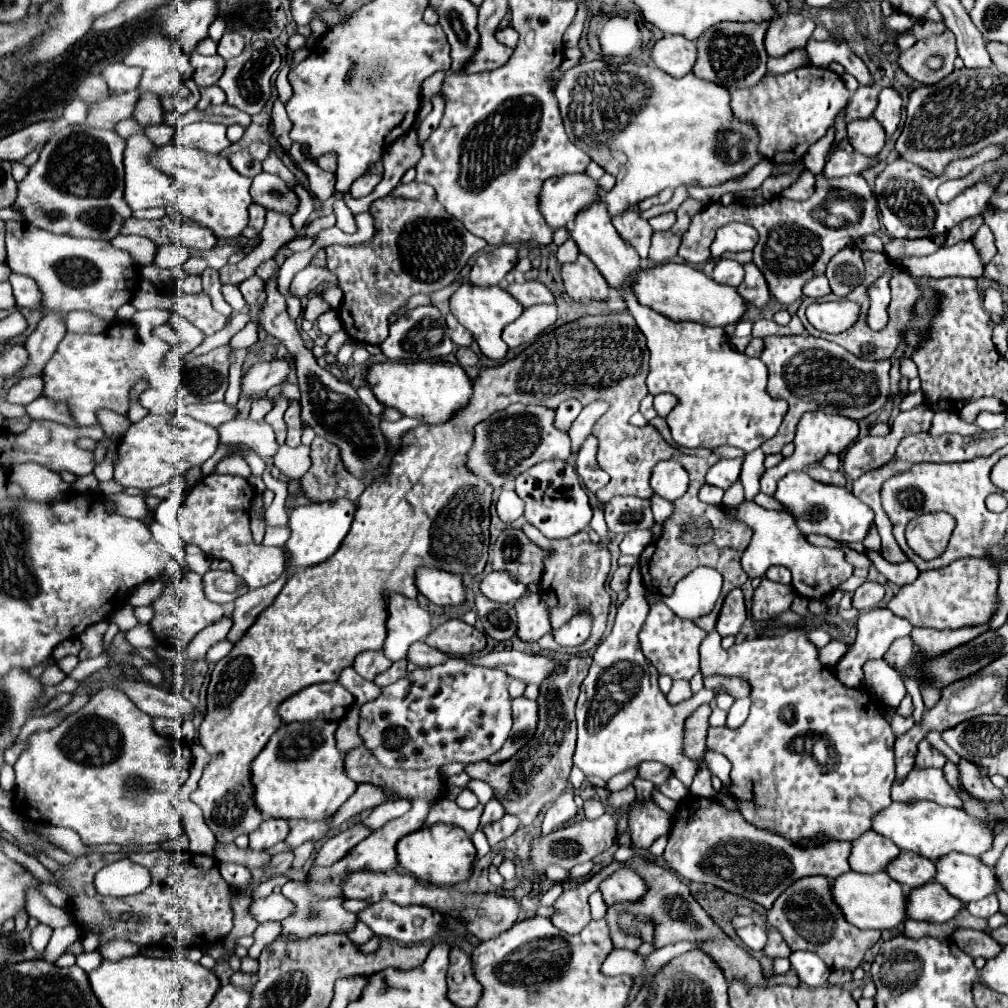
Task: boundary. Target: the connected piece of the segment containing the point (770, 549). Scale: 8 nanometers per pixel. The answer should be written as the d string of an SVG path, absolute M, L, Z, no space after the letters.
M744 501L738 507L724 505L724 509L728 509L728 513L736 513L736 517L740 517L740 521L744 521L752 529L752 541L742 555L742 569L750 579L762 577L766 569L772 565L782 565L792 571L792 587L800 597L822 599L834 593L838 585L844 583L848 577L852 577L854 567L844 559L844 553L840 549L810 545L806 537L800 533L792 515L784 511L768 511L748 501Z

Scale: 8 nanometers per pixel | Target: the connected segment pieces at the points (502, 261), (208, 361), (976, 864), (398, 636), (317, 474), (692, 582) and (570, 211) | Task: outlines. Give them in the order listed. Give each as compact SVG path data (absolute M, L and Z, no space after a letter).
M500 245L490 253L484 253L476 259L468 281L476 285L498 285L506 273L516 267L518 251L512 245Z
M230 345L216 347L206 355L188 359L180 369L182 387L188 389L200 403L224 401L230 367L228 349Z
M948 853L934 861L936 875L934 881L940 883L952 897L962 903L978 901L988 893L994 893L998 879L994 871L980 863L978 857L964 853Z
M386 593L386 611L388 637L384 643L384 655L398 661L406 657L408 647L414 641L424 639L432 631L430 615L420 607L418 599L410 599L400 593Z
M316 437L312 441L312 467L300 479L308 497L316 501L334 501L340 497L358 501L366 485L360 485L360 479L354 479L342 463L340 449L326 441L324 437Z
M698 567L680 579L674 587L674 593L662 597L662 601L680 617L696 621L704 615L710 615L722 589L722 577L710 567Z
M586 173L550 177L542 185L538 209L544 221L552 229L558 229L568 225L574 215L596 201L596 197L598 185Z

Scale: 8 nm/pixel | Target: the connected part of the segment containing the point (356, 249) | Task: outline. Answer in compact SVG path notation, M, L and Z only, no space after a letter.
M424 183L398 185L390 195L370 205L376 233L358 245L328 245L328 269L338 277L344 301L338 309L348 337L360 343L380 345L388 337L388 315L416 293L432 293L448 287L468 259L486 247L486 241L468 233L436 201L434 189Z

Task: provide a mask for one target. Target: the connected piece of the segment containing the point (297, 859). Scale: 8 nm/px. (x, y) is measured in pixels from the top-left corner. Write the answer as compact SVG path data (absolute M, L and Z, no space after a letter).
M304 843L304 845L296 847L296 849L294 849L294 861L292 861L292 869L302 869L302 867L304 867L304 863L308 861L308 857L312 855L314 847L316 847L316 843Z

